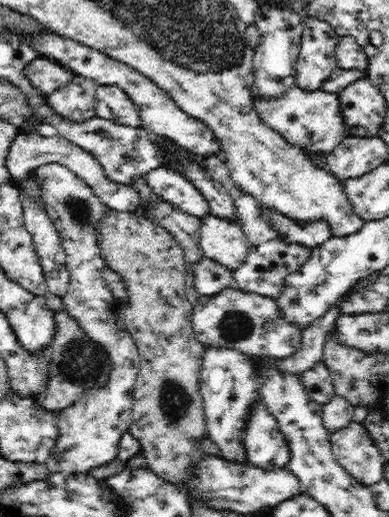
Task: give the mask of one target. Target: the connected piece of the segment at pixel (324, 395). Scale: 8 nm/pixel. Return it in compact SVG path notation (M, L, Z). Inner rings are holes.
M323 361L315 363L314 366L300 373L299 380L306 387L308 396L316 403L325 405L336 395L329 367Z

